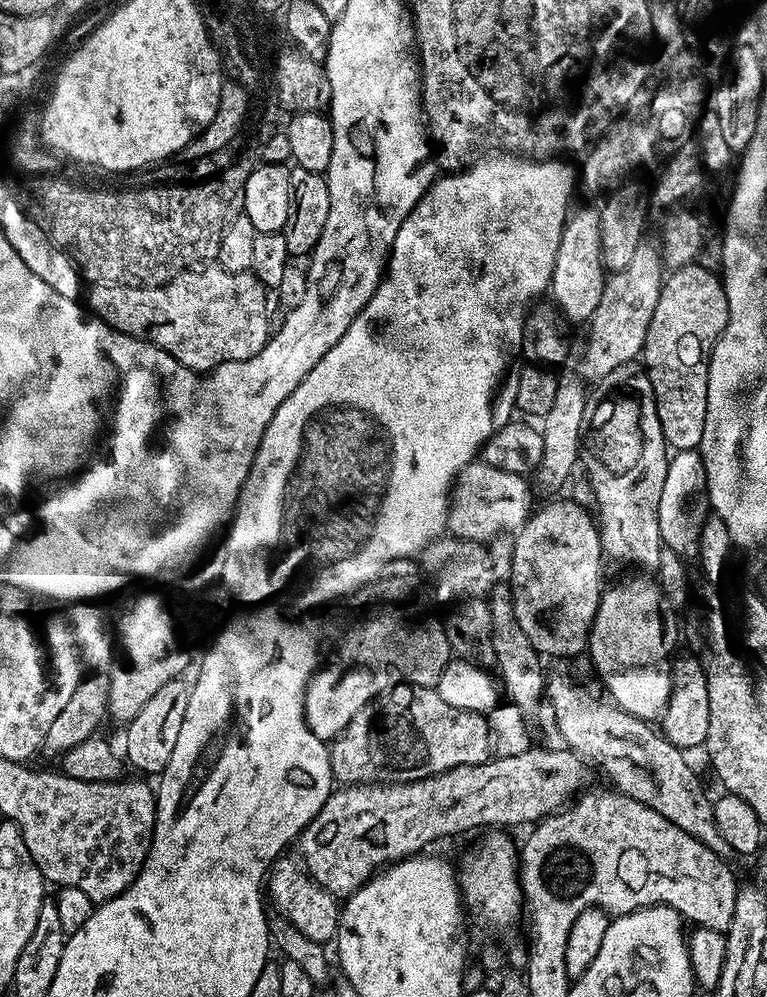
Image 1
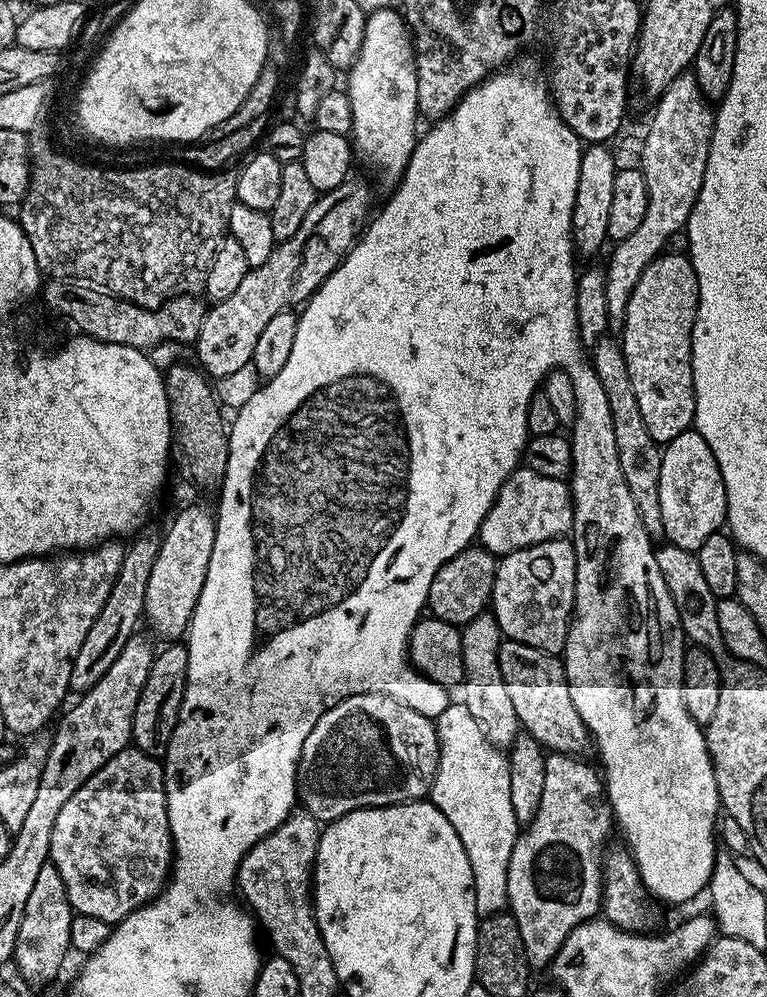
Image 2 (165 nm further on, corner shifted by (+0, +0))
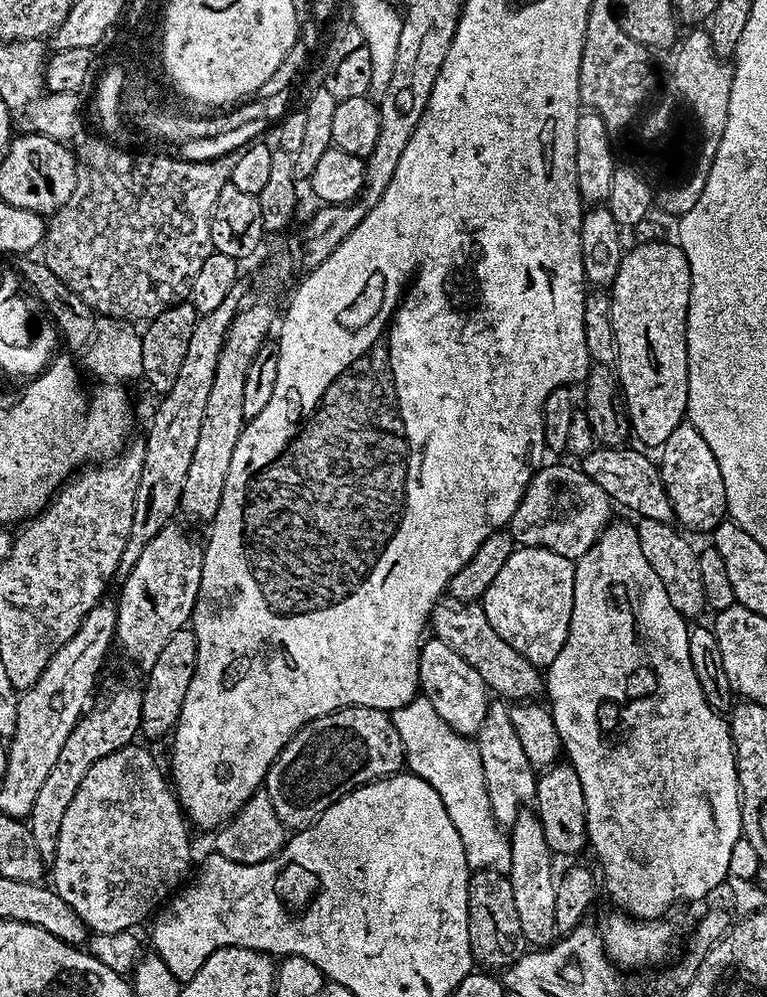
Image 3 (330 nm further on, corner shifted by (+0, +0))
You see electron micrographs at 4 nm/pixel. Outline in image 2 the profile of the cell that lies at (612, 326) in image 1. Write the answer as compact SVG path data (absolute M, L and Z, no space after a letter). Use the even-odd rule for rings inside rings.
M685 74L674 78L670 86L655 101L656 113L648 124L644 145L640 148L640 173L646 178L646 218L630 238L619 241L606 263L606 306L610 310L612 324L623 325L624 311L630 302L638 278L651 260L669 247L668 239L685 231L694 210L694 202L702 190L702 178L706 174L706 158L710 154L712 131L716 125L713 105L704 99L695 75Z

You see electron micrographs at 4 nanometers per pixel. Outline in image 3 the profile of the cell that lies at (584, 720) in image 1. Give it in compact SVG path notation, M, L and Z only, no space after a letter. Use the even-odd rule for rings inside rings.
M455 602L437 603L432 609L430 617L430 628L435 639L446 642L450 650L462 654L478 674L482 674L482 682L497 697L503 698L508 702L528 702L545 691L546 680L542 675L541 669L535 668L510 642L502 642L498 634L494 634L494 626L486 622L486 614L479 603L457 604Z

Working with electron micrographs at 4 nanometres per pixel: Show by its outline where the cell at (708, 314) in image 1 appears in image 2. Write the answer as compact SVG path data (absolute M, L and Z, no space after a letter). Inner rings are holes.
M671 252L661 254L648 263L642 278L638 278L638 286L634 286L634 290L630 294L630 302L624 311L624 323L622 325L622 331L624 331L624 336L622 335L624 357L626 358L626 366L630 370L630 382L634 386L634 398L638 398L638 410L642 410L642 418L646 422L646 430L650 430L650 438L654 438L657 444L661 446L668 444L674 438L678 438L678 434L689 431L696 419L696 395L694 394L694 374L692 373L692 331L696 321L696 311L700 305L698 278L694 274L694 266L687 255L680 253L679 256L678 253Z

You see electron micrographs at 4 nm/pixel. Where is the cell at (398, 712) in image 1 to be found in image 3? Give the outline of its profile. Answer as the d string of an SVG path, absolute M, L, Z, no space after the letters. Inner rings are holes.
M339 708L322 718L314 718L309 724L303 724L286 742L286 746L274 758L266 774L262 788L267 792L270 802L274 802L274 812L284 823L285 829L299 830L310 828L312 823L334 802L338 802L355 788L363 784L372 784L385 776L395 776L405 767L402 738L394 726L391 715L382 708Z

